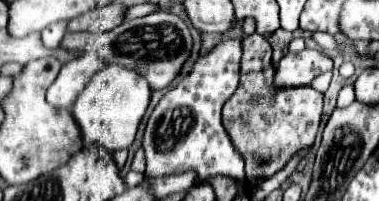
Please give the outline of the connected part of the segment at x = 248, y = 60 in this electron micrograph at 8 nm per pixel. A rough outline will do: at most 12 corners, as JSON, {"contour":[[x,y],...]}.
{"contour":[[242,42],[224,128],[254,184],[314,144],[322,92],[276,90],[272,46]]}

